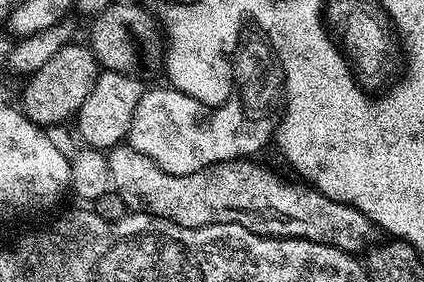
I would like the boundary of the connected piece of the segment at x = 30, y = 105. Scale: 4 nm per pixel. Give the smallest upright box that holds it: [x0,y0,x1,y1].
[19,43,99,127]

